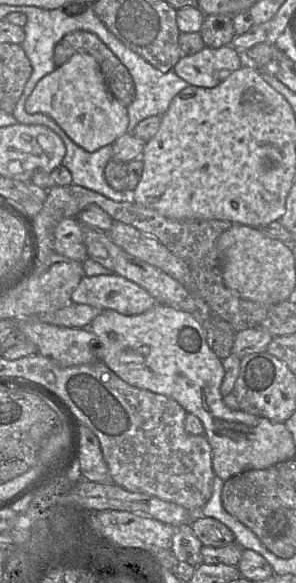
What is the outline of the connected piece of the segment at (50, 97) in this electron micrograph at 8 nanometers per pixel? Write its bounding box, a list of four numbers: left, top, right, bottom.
[25,53,129,152]

